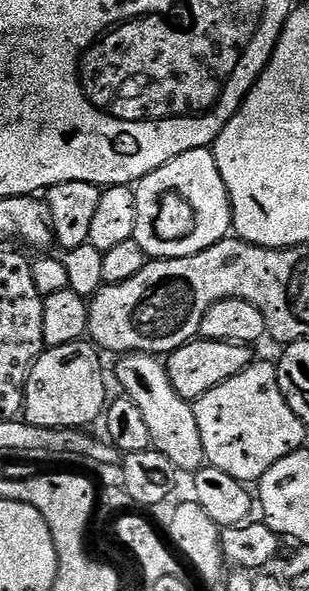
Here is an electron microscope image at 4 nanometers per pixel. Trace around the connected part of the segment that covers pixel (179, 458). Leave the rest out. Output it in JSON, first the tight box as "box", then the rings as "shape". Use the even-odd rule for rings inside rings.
{"box":[117,355,206,472],"shape":[[[123,355],[117,362],[118,383],[126,390],[123,391],[125,398],[140,408],[152,436],[151,448],[168,457],[179,472],[201,470],[206,463],[206,454],[204,441],[200,441],[200,425],[196,425],[191,400],[180,397],[180,393],[172,389],[165,362],[152,355]]]}

